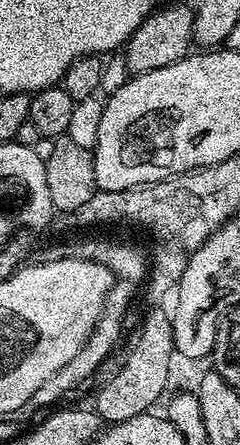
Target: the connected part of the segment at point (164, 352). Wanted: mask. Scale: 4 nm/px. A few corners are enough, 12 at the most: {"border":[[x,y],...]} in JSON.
{"border":[[171,323],[142,328],[97,391],[106,424],[160,404],[175,360]]}

